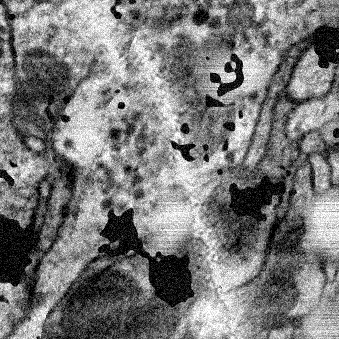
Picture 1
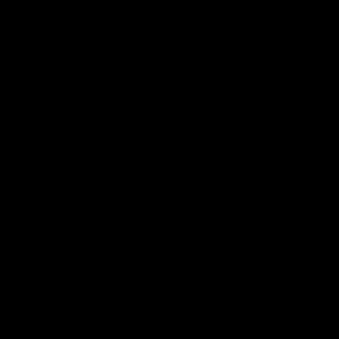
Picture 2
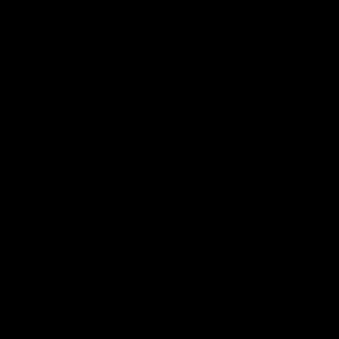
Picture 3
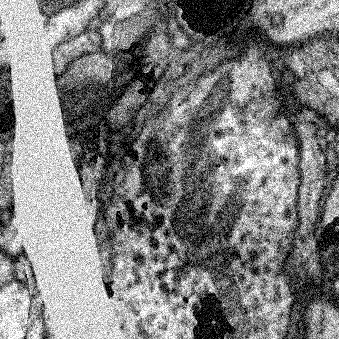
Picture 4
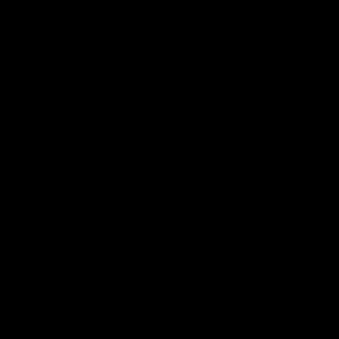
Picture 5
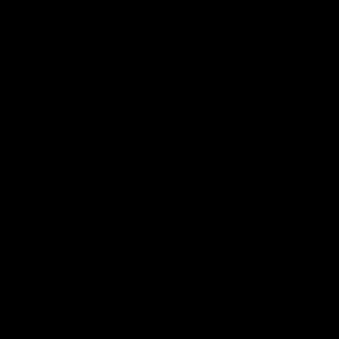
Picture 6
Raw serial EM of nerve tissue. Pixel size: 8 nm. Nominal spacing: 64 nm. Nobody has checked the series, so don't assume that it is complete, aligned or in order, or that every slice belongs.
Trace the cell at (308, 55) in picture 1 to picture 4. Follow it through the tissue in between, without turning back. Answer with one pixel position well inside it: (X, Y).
(11, 311)

